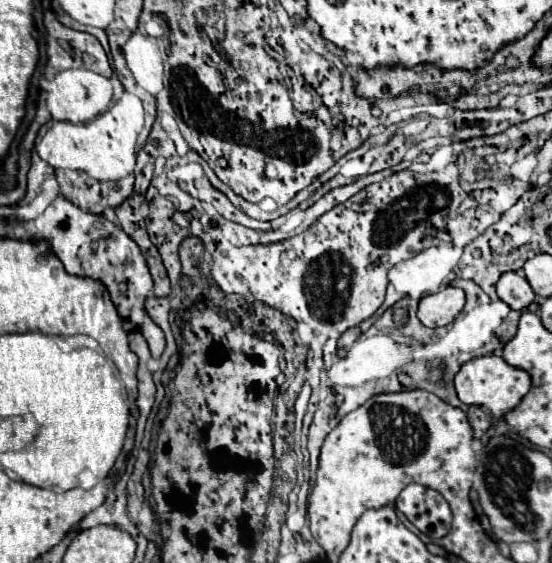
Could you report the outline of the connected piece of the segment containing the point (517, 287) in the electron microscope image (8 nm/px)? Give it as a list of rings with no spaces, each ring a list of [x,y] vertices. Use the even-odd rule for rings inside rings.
[[[515,271],[501,275],[501,279],[497,281],[497,295],[501,301],[505,301],[511,309],[517,309],[517,311],[527,309],[527,305],[535,297],[527,279],[523,275],[517,275]]]

